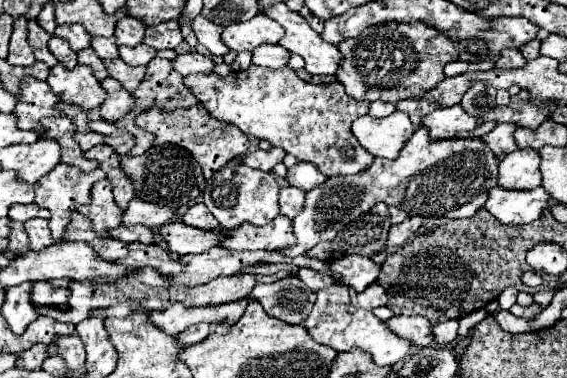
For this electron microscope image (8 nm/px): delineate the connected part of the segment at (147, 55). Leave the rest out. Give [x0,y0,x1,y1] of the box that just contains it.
[120,42,156,66]

